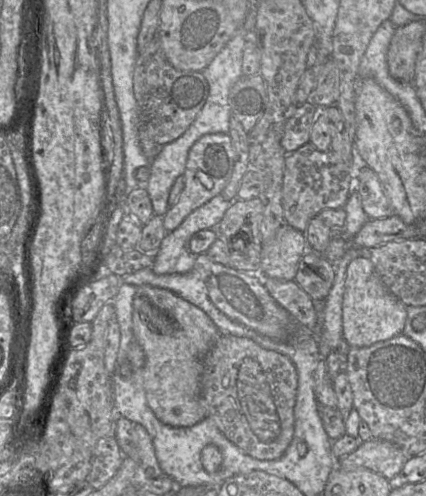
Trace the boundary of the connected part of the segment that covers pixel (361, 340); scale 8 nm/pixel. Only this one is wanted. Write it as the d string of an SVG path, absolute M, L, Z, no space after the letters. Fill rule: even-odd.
M367 255L353 259L347 266L342 302L342 335L350 347L368 347L403 333L406 305L384 285Z

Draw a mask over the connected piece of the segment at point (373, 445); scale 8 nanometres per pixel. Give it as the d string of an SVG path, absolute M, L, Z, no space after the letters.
M371 438L367 441L360 441L353 452L337 459L336 465L343 470L366 468L390 480L401 471L409 457L397 445Z

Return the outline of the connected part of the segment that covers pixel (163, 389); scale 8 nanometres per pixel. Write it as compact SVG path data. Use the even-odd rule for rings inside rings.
M141 285L133 298L132 331L145 353L143 388L155 416L171 427L189 427L203 420L202 362L220 335L210 318L167 289Z

